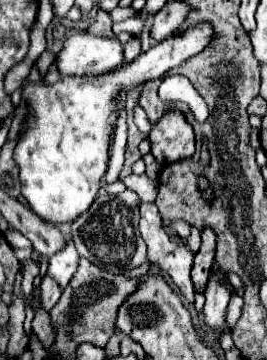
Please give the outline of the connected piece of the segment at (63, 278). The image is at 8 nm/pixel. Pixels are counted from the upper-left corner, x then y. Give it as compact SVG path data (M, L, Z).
M67 239L67 249L63 249L63 253L57 253L57 257L49 259L47 277L51 277L61 289L65 289L77 269L77 259L79 259L79 253L71 245L71 239Z

